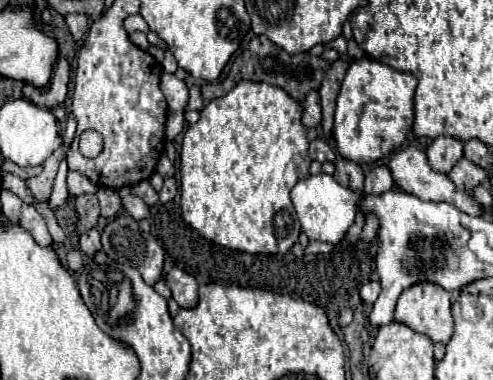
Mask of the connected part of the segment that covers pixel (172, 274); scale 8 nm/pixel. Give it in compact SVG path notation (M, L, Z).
M173 267L165 275L165 283L173 293L173 299L179 303L183 309L191 309L197 305L197 281L193 275Z

